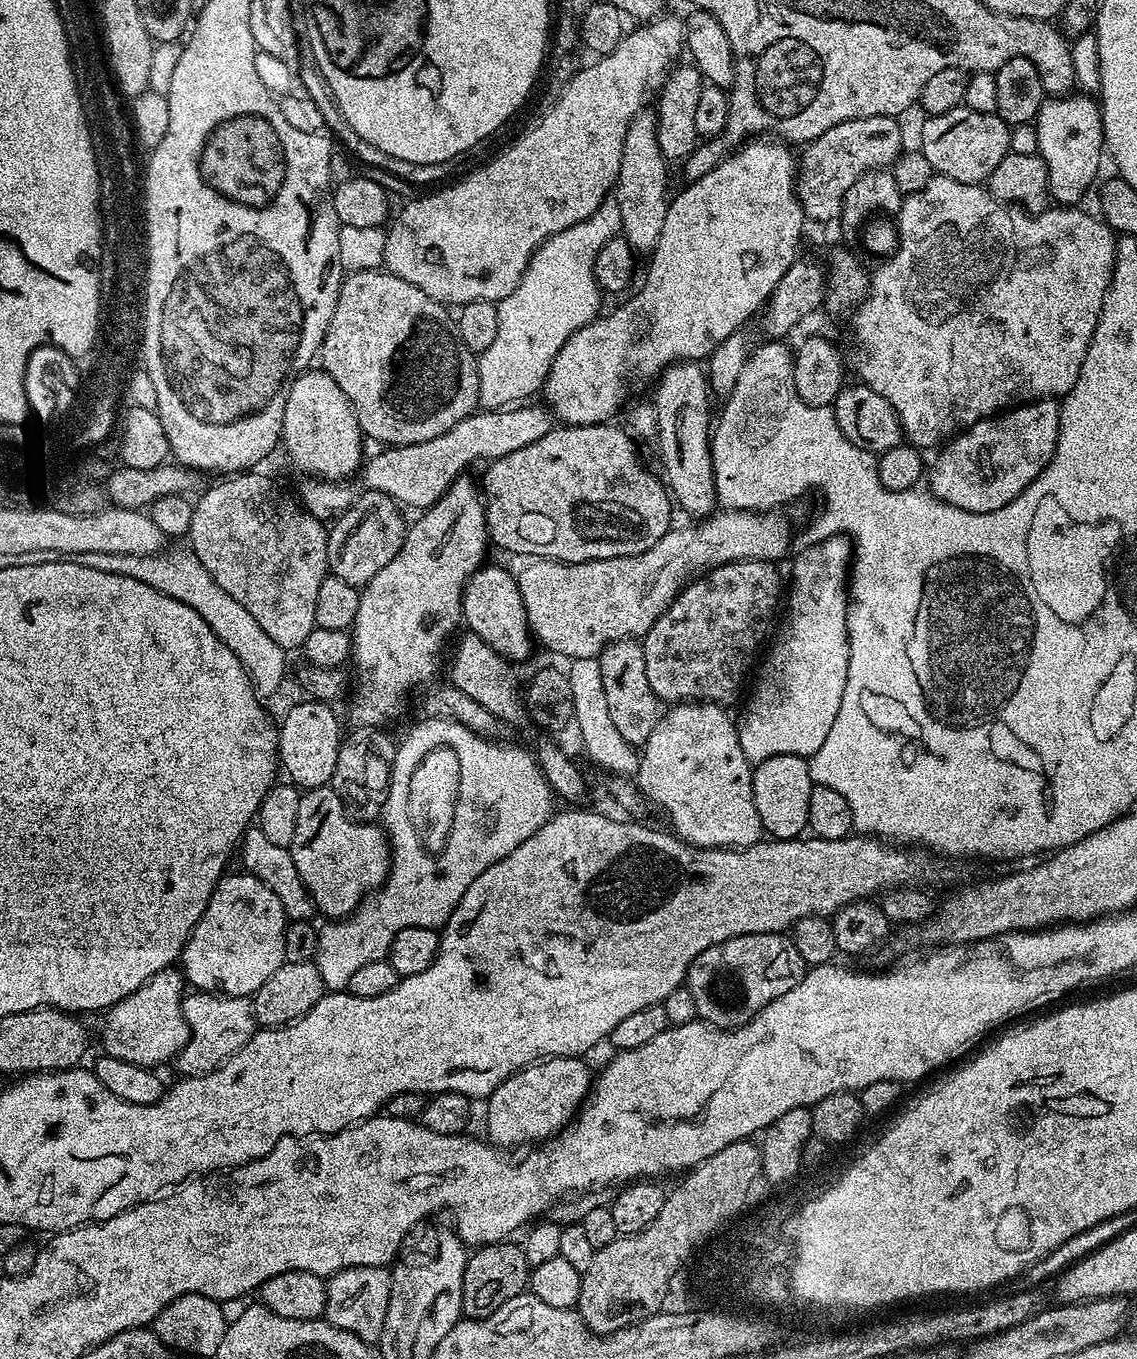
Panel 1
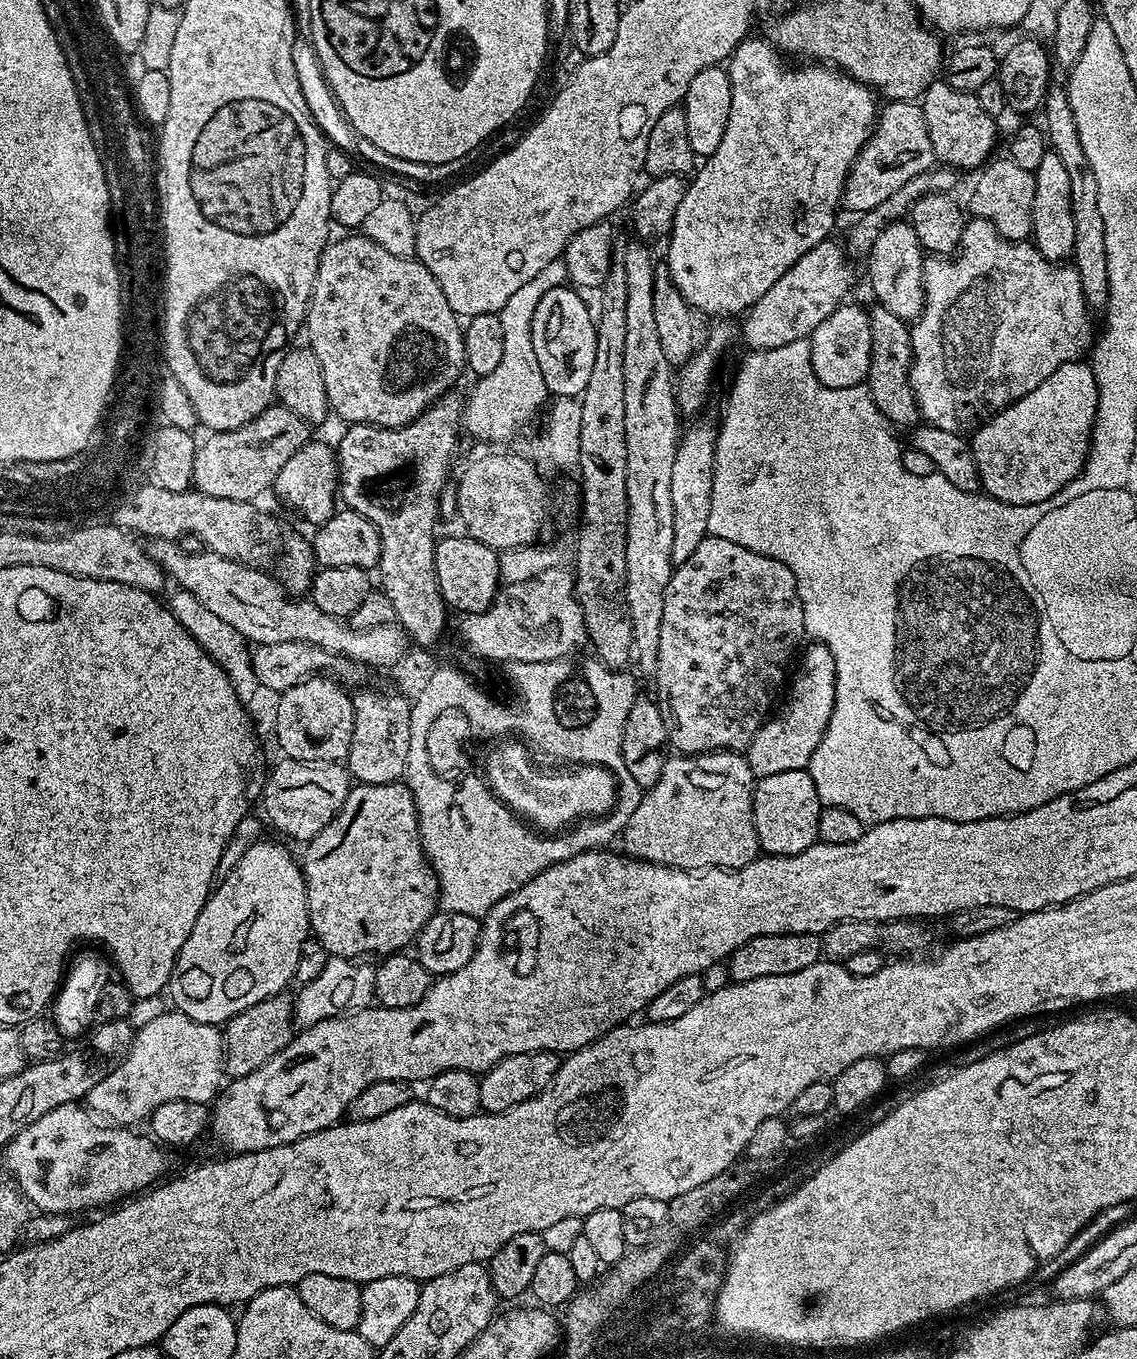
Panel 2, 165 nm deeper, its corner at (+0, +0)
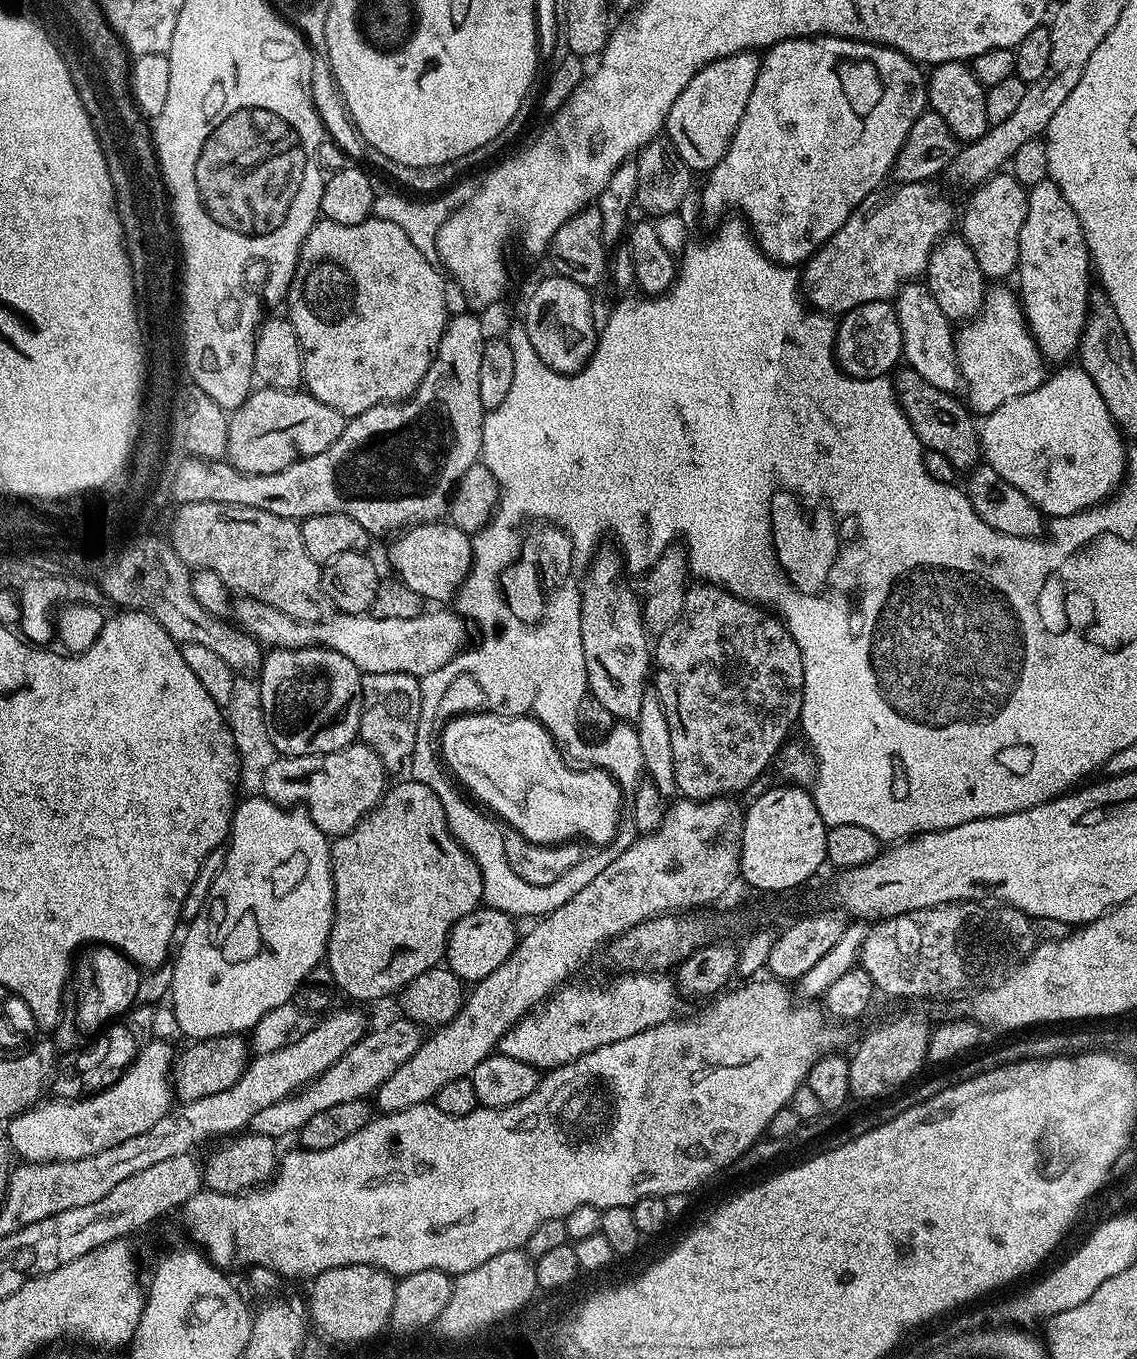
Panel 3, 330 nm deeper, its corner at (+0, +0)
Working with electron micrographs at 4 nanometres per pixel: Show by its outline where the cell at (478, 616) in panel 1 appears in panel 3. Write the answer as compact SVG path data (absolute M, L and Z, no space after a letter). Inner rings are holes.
M433 522L405 528L393 540L396 541L388 548L388 560L398 579L406 582L406 586L426 602L455 601L456 591L472 569L472 536L469 533L455 528L451 522Z

